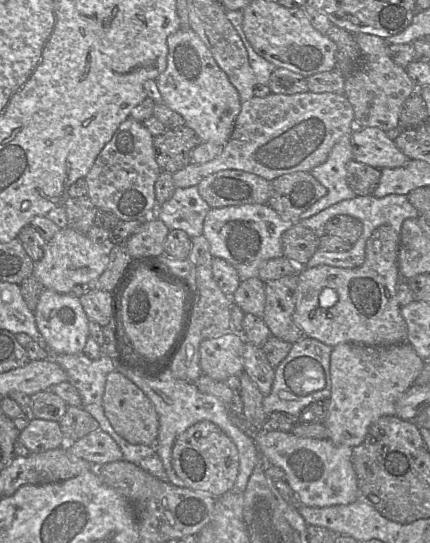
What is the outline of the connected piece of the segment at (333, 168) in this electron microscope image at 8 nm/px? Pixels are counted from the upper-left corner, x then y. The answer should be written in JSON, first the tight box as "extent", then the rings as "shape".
{"extent":[300,134,357,220],"shape":[[[345,134],[334,145],[327,160],[311,170],[312,175],[327,188],[327,194],[304,211],[300,220],[310,218],[340,201],[357,196],[346,181],[346,166],[351,160],[351,134]]]}

